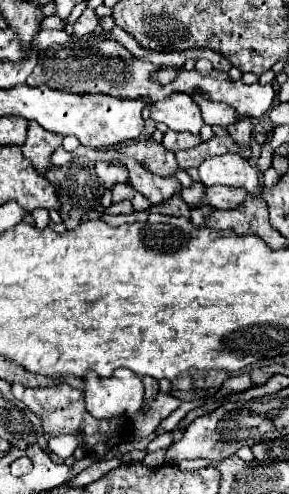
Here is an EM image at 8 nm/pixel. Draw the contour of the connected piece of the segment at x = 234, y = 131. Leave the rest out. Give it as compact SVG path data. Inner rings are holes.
M240 116L238 124L232 124L232 128L228 128L230 136L234 136L234 140L240 140L240 144L250 144L252 138L252 120L246 116Z

